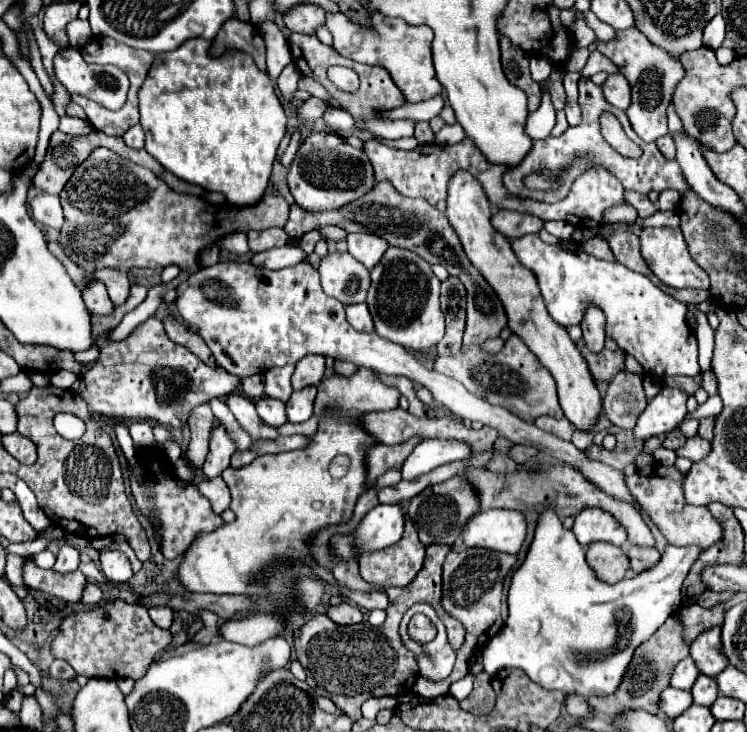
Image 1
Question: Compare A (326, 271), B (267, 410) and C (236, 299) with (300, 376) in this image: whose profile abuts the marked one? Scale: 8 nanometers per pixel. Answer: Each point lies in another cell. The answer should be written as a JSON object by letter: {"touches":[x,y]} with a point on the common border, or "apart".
{"A":"apart","B":"apart","C":{"touches":[309,354]}}

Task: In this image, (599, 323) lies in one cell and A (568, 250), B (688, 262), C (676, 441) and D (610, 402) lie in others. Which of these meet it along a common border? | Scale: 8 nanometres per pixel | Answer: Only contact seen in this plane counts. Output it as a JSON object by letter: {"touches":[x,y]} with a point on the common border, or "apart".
{"A":{"touches":[602,314]},"B":"apart","C":"apart","D":"apart"}

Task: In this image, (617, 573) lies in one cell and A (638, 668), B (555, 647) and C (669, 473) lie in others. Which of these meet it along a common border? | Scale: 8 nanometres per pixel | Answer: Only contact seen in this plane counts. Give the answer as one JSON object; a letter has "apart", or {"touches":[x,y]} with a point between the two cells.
{"A":"apart","B":{"touches":[596,574]},"C":"apart"}

